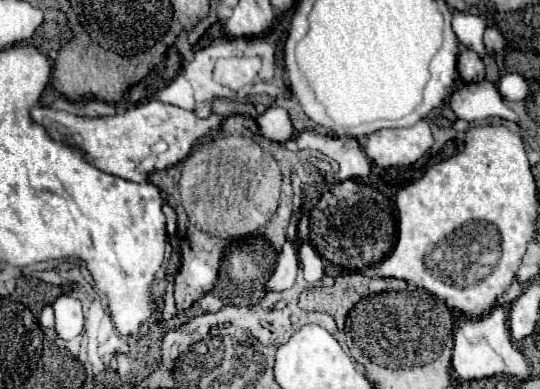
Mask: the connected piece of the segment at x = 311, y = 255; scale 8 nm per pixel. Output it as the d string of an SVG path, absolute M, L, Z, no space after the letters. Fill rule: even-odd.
M302 243L298 249L298 257L300 257L300 265L304 269L304 279L310 283L316 283L324 277L324 265L322 265L322 257L318 255L318 251L310 245L310 243Z

